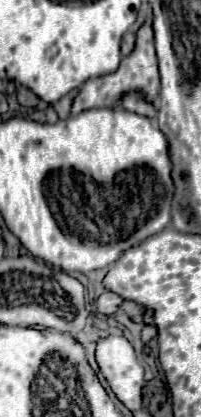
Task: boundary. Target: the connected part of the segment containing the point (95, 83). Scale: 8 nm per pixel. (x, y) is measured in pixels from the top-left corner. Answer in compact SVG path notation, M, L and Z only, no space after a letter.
M146 20L138 28L136 46L128 56L124 56L120 60L120 66L118 66L116 72L100 76L100 78L92 78L92 80L84 82L84 86L80 86L78 96L72 102L72 114L78 114L78 112L88 110L88 108L102 108L102 106L114 108L114 106L120 106L122 96L128 94L128 92L140 92L152 104L158 100L160 76L158 76L158 62L156 62L156 54L154 54L154 30L152 30L152 22L150 20Z

